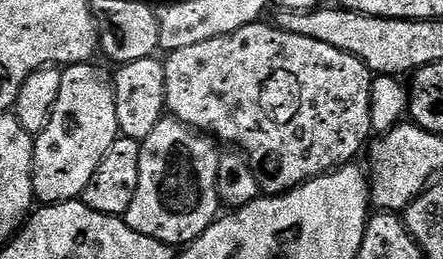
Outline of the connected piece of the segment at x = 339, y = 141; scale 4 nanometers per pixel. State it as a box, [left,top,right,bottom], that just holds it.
[163,21,374,196]

